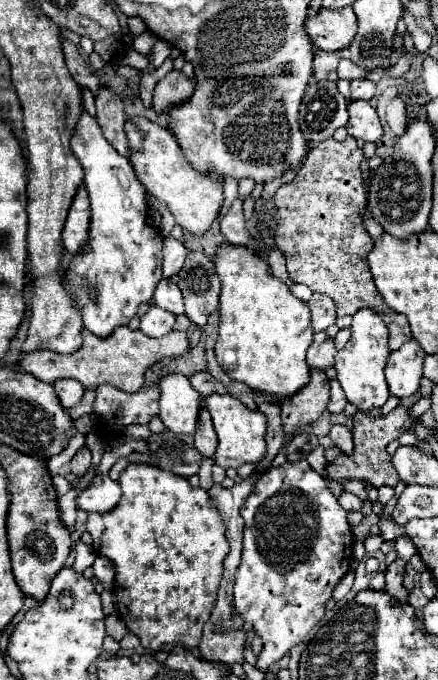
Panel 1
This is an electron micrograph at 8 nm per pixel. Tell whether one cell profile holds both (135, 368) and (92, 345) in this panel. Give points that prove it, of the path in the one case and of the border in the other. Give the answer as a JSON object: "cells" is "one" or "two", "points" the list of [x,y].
{"cells":"one","points":[[112,355]]}

